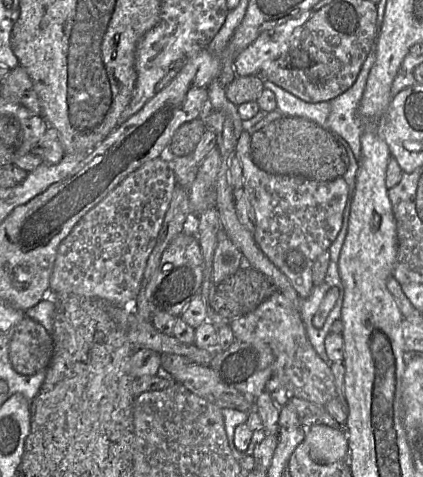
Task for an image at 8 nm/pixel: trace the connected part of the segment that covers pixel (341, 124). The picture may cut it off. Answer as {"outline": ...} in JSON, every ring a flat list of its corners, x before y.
{"outline":[[373,49,365,59,354,84,344,93,329,101,330,113,327,126,349,144,358,160,361,160,362,156,362,122,357,112,374,62,375,50]]}

